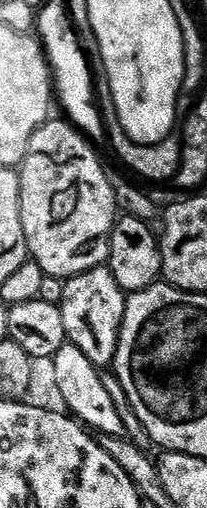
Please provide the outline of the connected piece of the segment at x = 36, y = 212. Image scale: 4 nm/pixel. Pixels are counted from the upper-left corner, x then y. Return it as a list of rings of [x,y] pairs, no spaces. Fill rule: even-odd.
[[[48,119],[46,124],[42,124],[35,131],[27,147],[27,156],[18,169],[19,181],[21,182],[21,226],[25,230],[25,242],[27,243],[27,251],[30,259],[35,260],[37,266],[41,266],[43,275],[70,278],[80,276],[83,272],[88,272],[108,263],[111,232],[114,230],[117,221],[117,205],[115,203],[115,195],[113,194],[113,186],[109,186],[108,169],[103,169],[103,164],[99,161],[98,154],[87,145],[88,137],[80,132],[78,128],[68,123],[66,119],[63,119],[64,121],[55,119]]]

